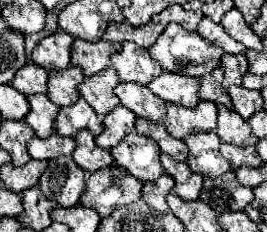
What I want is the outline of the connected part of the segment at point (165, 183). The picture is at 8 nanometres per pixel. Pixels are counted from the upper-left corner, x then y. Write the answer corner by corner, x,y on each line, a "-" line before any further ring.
163,174
155,182
145,182
145,186
143,186
143,200
151,208
167,214
169,212
169,206
167,206
167,200
165,198
167,198
167,194
171,190
173,190
173,178
169,174

